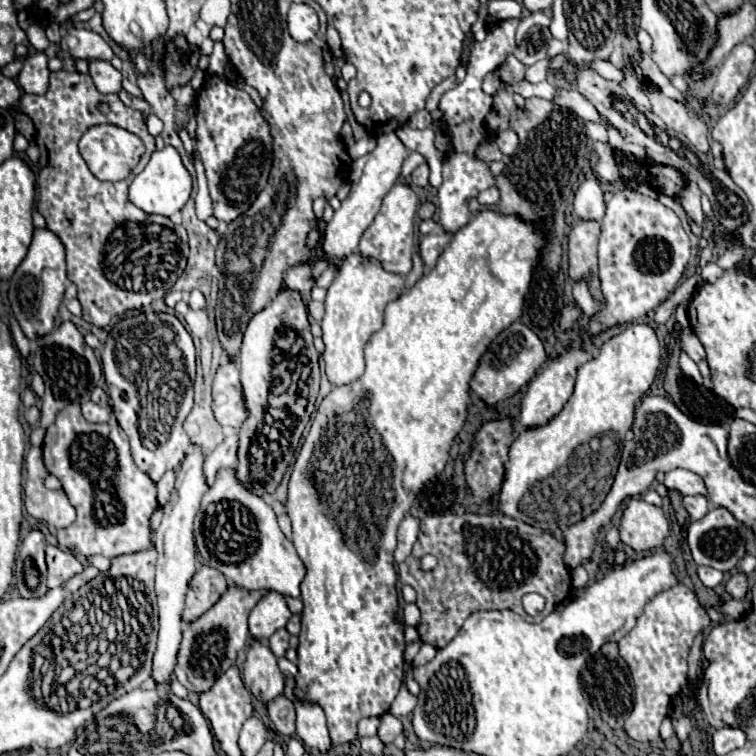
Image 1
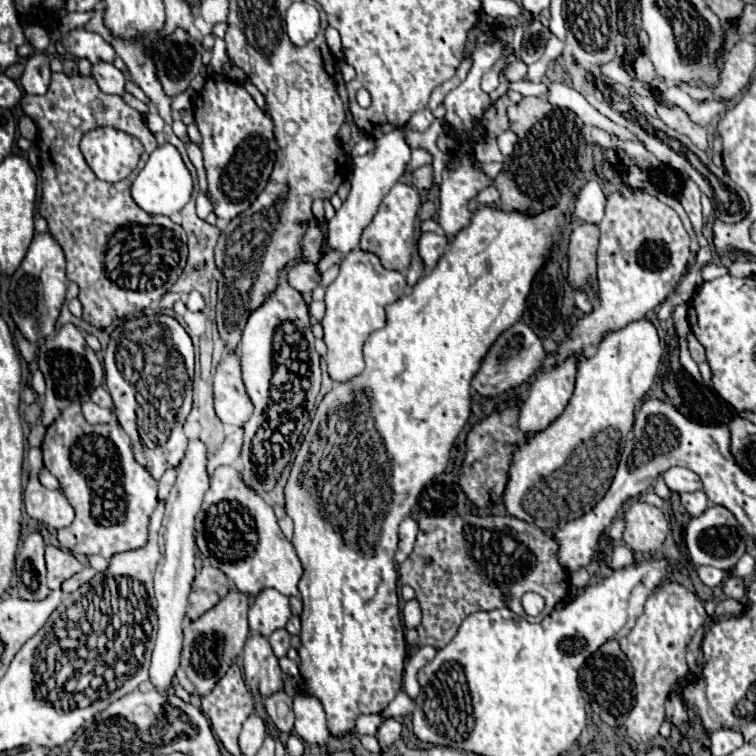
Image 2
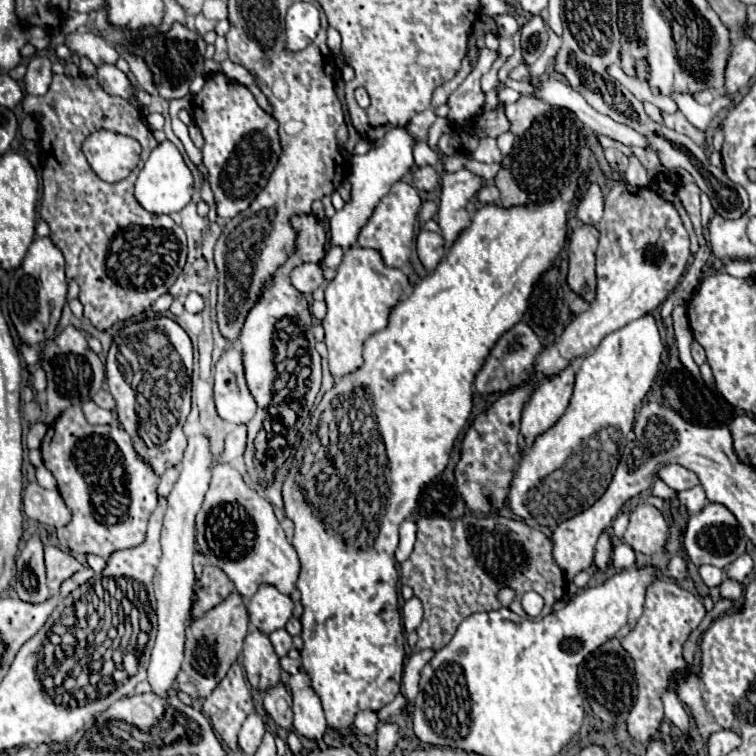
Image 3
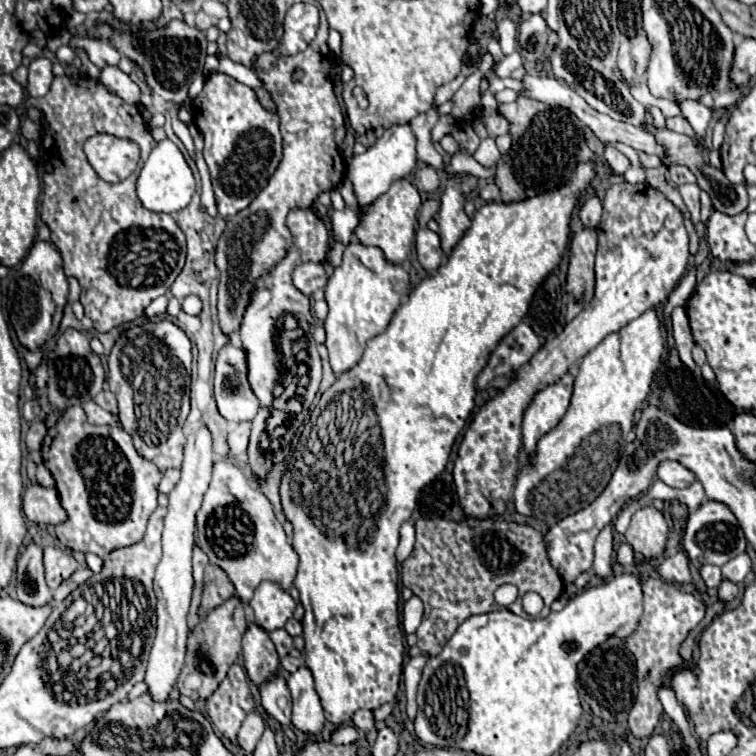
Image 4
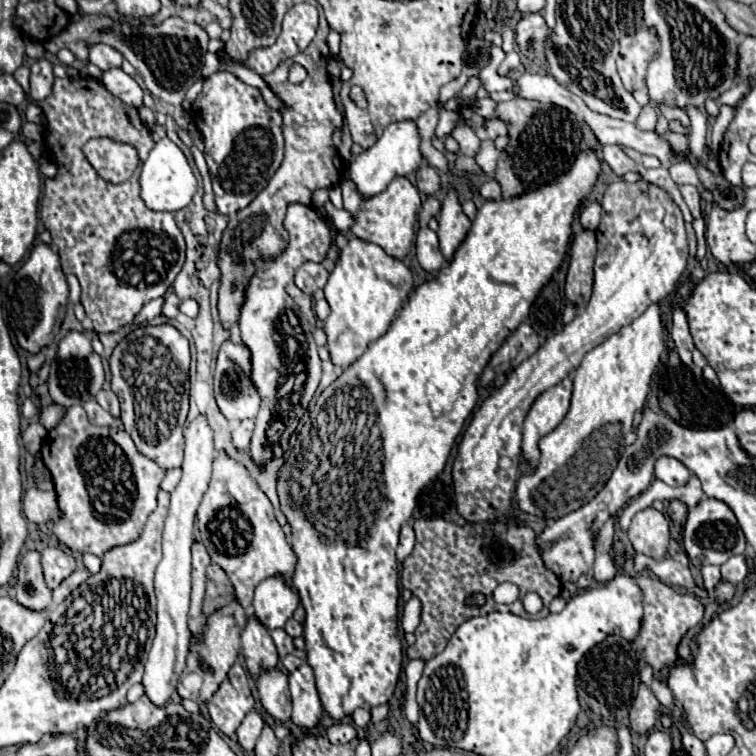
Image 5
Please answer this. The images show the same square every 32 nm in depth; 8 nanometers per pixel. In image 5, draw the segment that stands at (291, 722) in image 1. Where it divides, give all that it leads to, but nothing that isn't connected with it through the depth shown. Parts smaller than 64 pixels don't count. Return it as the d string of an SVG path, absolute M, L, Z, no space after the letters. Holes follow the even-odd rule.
M278 668L264 672L256 680L256 688L266 712L280 722L288 722L292 714L292 700L290 700L286 674L280 672Z

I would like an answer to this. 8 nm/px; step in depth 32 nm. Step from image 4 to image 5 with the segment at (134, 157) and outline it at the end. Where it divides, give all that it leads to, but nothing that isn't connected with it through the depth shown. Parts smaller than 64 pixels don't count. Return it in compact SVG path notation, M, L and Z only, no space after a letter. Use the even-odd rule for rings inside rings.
M108 138L88 140L84 144L84 154L98 176L112 184L128 180L140 162L136 148L126 148L126 144Z

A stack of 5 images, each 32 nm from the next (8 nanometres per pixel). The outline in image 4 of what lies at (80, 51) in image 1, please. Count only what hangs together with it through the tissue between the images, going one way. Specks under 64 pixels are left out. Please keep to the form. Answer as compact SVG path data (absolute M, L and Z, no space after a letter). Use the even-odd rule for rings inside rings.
M72 36L70 40L70 48L74 50L84 50L88 54L88 58L98 66L98 68L104 68L108 64L118 64L120 60L120 52L108 44L106 40L96 40L96 38L90 38L90 36Z

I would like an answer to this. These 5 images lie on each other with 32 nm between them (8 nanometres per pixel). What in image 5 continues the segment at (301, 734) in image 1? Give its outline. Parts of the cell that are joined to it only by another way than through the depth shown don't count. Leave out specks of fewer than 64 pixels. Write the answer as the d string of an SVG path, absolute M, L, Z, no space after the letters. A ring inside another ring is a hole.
M302 664L290 674L290 694L292 694L292 722L302 730L316 730L322 720L322 704L314 686L314 674L308 664Z

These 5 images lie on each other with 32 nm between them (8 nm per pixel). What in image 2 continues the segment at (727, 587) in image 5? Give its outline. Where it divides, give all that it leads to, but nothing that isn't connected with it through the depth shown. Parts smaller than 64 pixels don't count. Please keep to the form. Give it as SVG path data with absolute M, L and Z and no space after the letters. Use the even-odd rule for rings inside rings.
M726 580L724 582L724 594L734 598L734 600L742 600L746 596L744 580Z

